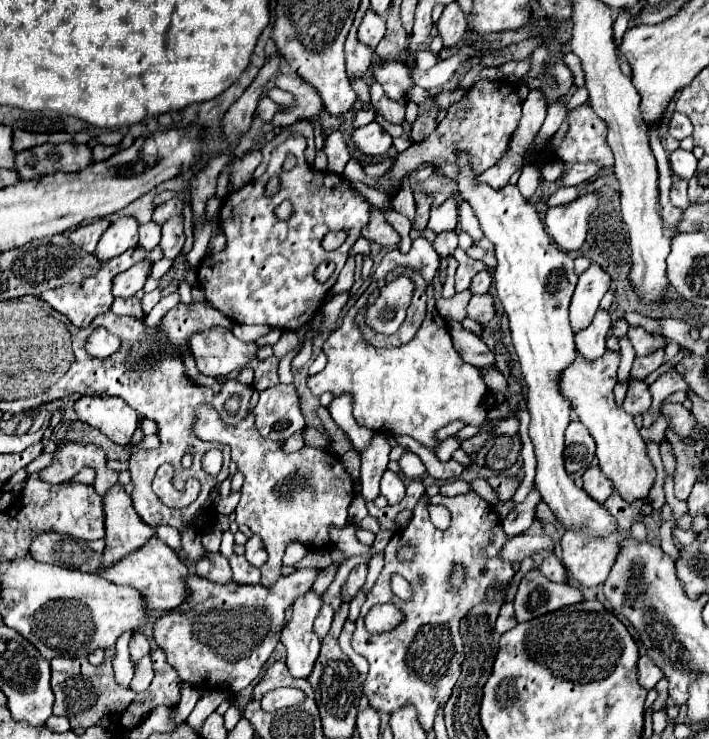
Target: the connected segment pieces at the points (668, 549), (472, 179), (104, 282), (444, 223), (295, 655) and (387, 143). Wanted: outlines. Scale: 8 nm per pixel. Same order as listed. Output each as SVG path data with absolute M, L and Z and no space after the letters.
M663 523L663 525L661 525L661 549L677 563L677 559L679 559L679 549L677 549L673 537L671 537L671 525L673 525L673 523Z
M457 149L455 155L459 167L459 193L473 207L485 237L495 245L495 289L509 317L513 347L519 355L521 373L527 383L525 399L531 413L529 435L537 457L535 489L567 529L585 527L591 535L607 535L615 527L615 519L583 489L577 489L563 467L563 433L571 421L571 403L559 393L557 377L575 357L573 331L569 325L569 301L577 285L573 259L545 233L545 225L541 223L535 207L521 197L515 185L493 189L479 181L481 175L475 173L467 151Z
M133 247L133 249L125 251L123 255L119 255L119 257L115 257L115 259L109 259L97 275L93 275L93 277L89 277L89 279L83 279L81 283L69 283L69 285L63 285L63 287L59 287L59 289L45 291L41 297L47 299L47 303L49 303L55 311L63 313L63 315L65 315L71 323L75 323L77 327L87 327L87 325L93 321L95 315L105 313L105 311L111 309L111 303L113 303L111 281L113 281L113 277L115 277L117 273L129 269L131 265L135 265L135 263L139 263L139 261L143 261L143 259L161 259L161 257L163 257L163 255L161 255L161 249L159 249L159 247L155 247L151 253L145 253L141 247Z
M447 199L443 205L431 211L427 229L441 233L441 231L453 231L457 227L457 203L455 199Z
M313 589L293 603L293 617L287 621L281 641L287 649L287 667L293 677L307 677L319 657L319 637L313 633L313 621L323 607L321 595Z
M373 121L353 131L353 143L365 155L383 155L393 145L393 137L377 121Z

